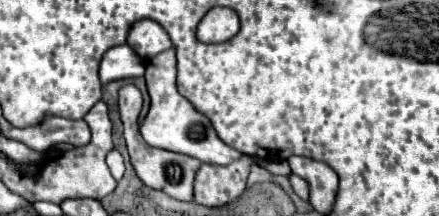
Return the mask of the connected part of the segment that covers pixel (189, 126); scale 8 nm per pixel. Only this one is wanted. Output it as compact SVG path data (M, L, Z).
M174 47L158 53L156 57L148 61L144 79L146 79L148 93L150 93L150 111L146 119L142 121L142 137L150 147L190 155L210 165L228 165L240 159L240 153L224 145L218 139L214 127L206 119L200 119L198 123L198 117L202 117L202 113L192 109L192 105L178 93L176 89L176 49Z

